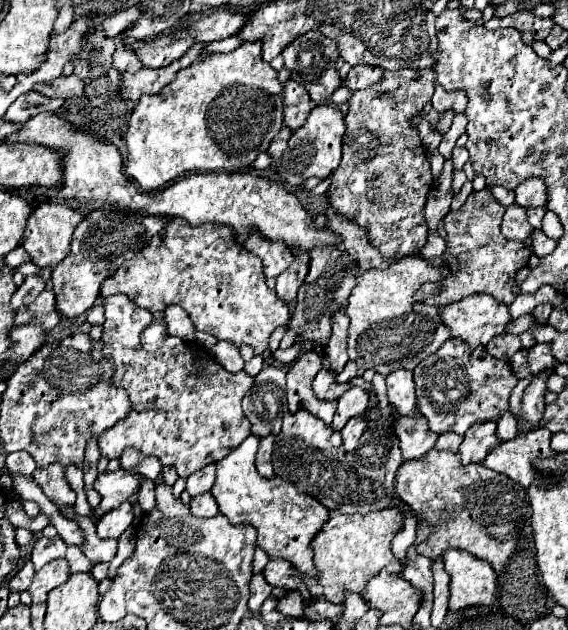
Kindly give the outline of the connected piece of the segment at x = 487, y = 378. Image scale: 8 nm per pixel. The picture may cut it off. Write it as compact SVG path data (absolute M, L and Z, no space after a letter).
M445 341L433 355L423 359L415 369L415 387L417 387L417 407L427 417L429 427L435 433L457 433L465 435L465 431L477 421L499 421L499 417L509 409L509 395L511 389L517 385L517 377L511 371L509 361L493 357L485 347L461 351L461 355L449 355L449 341Z

